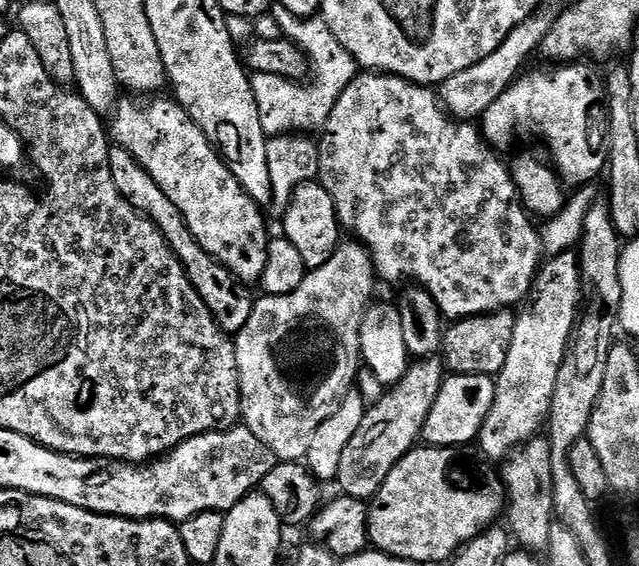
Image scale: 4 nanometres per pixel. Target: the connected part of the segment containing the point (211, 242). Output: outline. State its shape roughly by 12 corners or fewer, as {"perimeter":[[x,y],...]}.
{"perimeter":[[124,97],[111,137],[198,244],[259,283],[268,226],[179,102]]}

